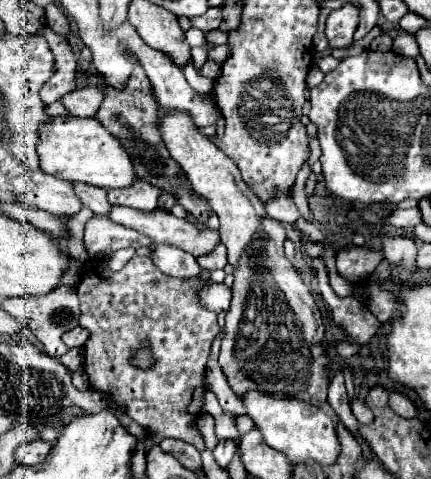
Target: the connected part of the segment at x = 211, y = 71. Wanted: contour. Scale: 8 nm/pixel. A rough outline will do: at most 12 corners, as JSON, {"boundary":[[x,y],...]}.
{"boundary":[[207,60],[200,75],[215,80],[221,66],[218,62]]}

